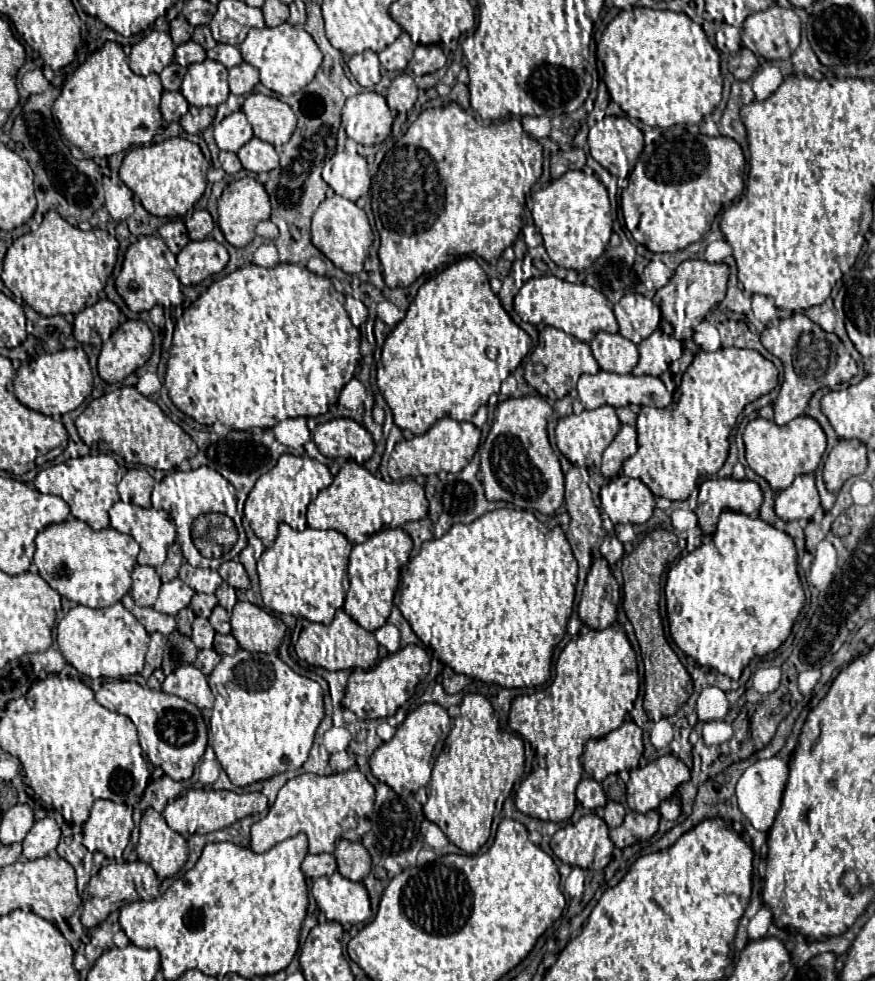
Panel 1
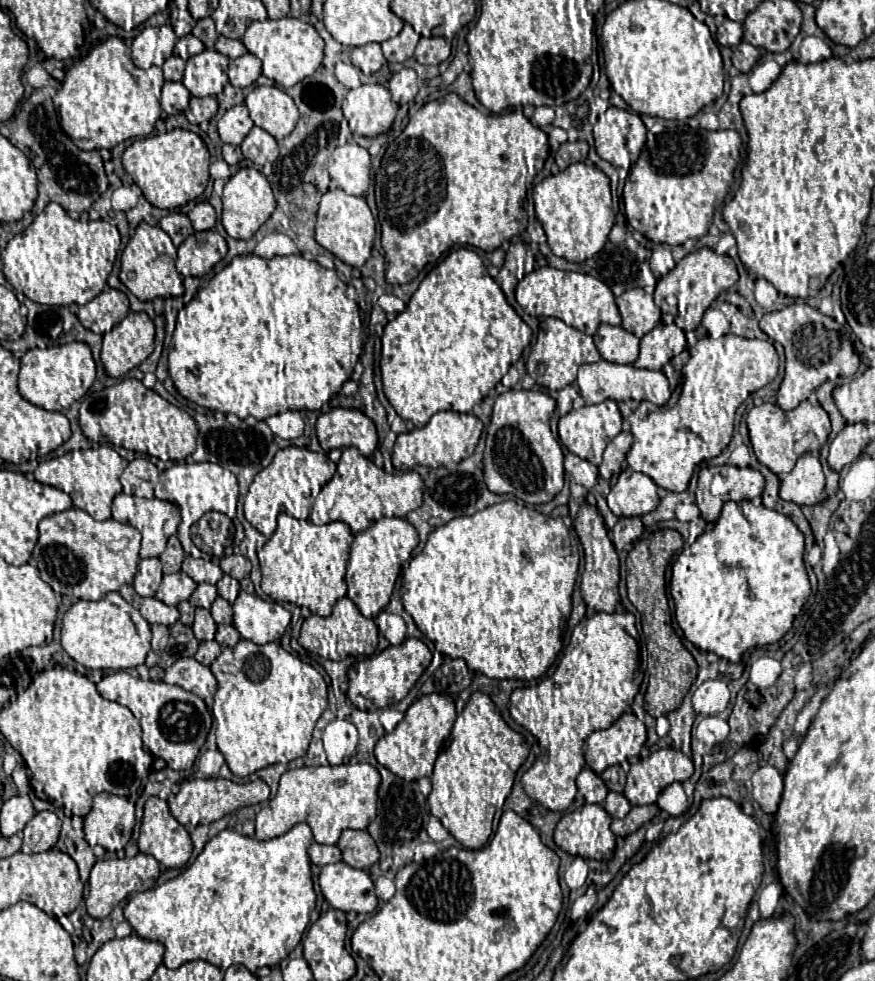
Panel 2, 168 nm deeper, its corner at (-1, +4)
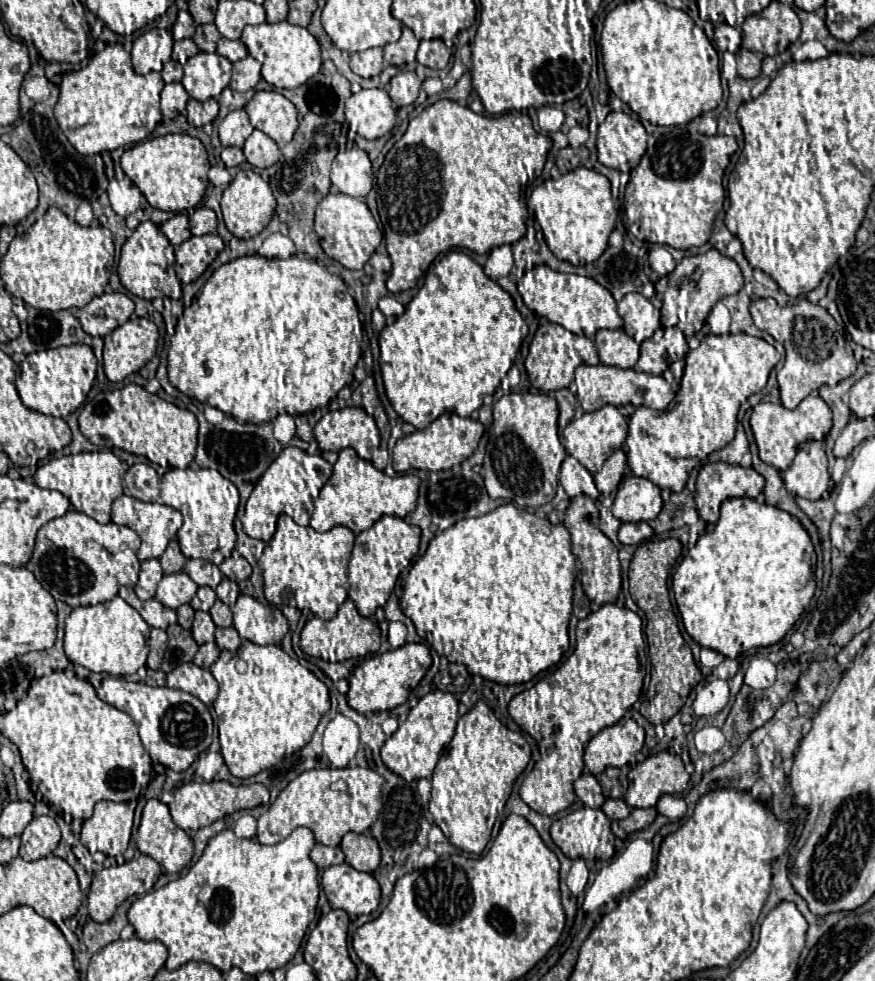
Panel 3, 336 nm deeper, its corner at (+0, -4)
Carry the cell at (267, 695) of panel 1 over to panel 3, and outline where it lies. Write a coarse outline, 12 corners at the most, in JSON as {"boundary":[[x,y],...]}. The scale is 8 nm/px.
{"boundary":[[279,645],[221,651],[221,755],[247,779],[311,741],[329,689]]}

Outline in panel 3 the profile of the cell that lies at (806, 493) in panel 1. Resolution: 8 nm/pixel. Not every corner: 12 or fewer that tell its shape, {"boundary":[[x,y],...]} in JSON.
{"boundary":[[823,441],[797,447],[789,493],[821,499],[831,485]]}

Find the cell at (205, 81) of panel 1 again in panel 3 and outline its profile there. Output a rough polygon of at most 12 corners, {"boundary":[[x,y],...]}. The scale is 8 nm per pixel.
{"boundary":[[199,51],[181,79],[197,101],[219,99],[231,61]]}

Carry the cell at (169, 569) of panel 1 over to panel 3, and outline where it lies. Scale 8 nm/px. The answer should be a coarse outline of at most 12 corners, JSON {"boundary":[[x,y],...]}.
{"boundary":[[177,539],[159,557],[165,575],[183,571],[187,557]]}

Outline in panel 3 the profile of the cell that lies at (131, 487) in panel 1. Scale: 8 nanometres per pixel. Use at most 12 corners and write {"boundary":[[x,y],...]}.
{"boundary":[[145,463],[127,469],[123,493],[157,501],[157,471]]}

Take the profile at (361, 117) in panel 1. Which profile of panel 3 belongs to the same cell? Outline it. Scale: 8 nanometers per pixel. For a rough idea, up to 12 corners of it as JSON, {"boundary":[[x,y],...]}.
{"boundary":[[361,89],[345,103],[353,133],[379,139],[395,125],[385,89]]}

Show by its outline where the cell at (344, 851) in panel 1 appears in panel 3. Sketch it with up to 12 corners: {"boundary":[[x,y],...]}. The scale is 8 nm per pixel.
{"boundary":[[347,833],[345,861],[375,871],[381,851],[371,835]]}

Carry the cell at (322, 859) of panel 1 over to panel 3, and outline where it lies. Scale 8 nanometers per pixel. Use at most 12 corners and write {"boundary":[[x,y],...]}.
{"boundary":[[317,843],[311,859],[319,869],[345,861],[341,847]]}

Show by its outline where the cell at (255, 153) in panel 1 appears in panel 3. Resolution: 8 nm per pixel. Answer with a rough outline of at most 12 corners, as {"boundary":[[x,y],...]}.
{"boundary":[[257,129],[243,145],[249,165],[271,167],[281,157],[277,143]]}

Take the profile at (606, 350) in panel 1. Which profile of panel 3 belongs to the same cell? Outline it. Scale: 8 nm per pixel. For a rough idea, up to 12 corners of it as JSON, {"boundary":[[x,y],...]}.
{"boundary":[[599,329],[601,363],[629,369],[639,343],[623,329]]}

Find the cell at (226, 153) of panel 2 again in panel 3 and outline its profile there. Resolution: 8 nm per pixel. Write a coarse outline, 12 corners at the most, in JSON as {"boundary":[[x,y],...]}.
{"boundary":[[225,147],[221,159],[227,167],[245,161],[239,147]]}

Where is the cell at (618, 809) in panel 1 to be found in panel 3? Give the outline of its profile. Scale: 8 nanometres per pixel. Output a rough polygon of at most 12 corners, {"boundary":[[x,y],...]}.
{"boundary":[[607,799],[603,813],[613,819],[625,819],[629,805],[623,799]]}

